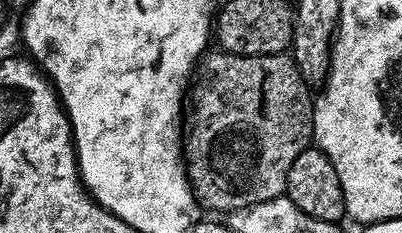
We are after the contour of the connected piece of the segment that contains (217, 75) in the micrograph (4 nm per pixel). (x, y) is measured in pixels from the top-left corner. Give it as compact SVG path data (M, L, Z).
M222 50L208 51L197 65L197 75L194 77L193 87L189 92L189 115L185 120L185 139L183 142L183 158L187 170L187 181L191 183L191 192L195 196L198 207L200 209L208 208L211 212L219 211L223 212L222 214L230 214L237 208L247 208L250 204L265 202L284 195L287 191L289 166L293 162L293 158L297 158L297 154L301 154L306 148L312 147L313 144L311 134L313 130L312 107L312 89L304 80L298 66L295 65L294 59L290 55L238 56L232 52Z

